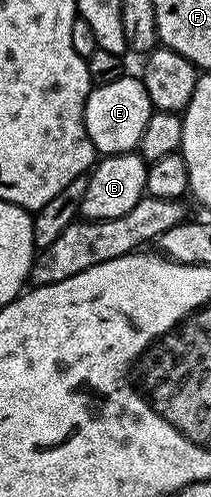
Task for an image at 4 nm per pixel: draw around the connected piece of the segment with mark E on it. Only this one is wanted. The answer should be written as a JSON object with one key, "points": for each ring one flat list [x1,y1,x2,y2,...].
{"points":[[124,75,112,83,91,88,86,100,86,130,99,154,132,153,137,150,140,135,144,135,144,127,148,127,148,119,155,112,144,83,137,76]]}

